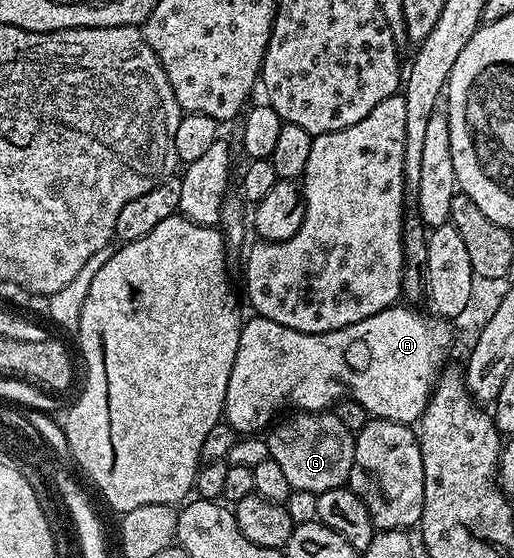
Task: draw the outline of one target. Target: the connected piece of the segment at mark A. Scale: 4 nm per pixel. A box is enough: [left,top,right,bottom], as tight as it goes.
[224,306,455,436]

